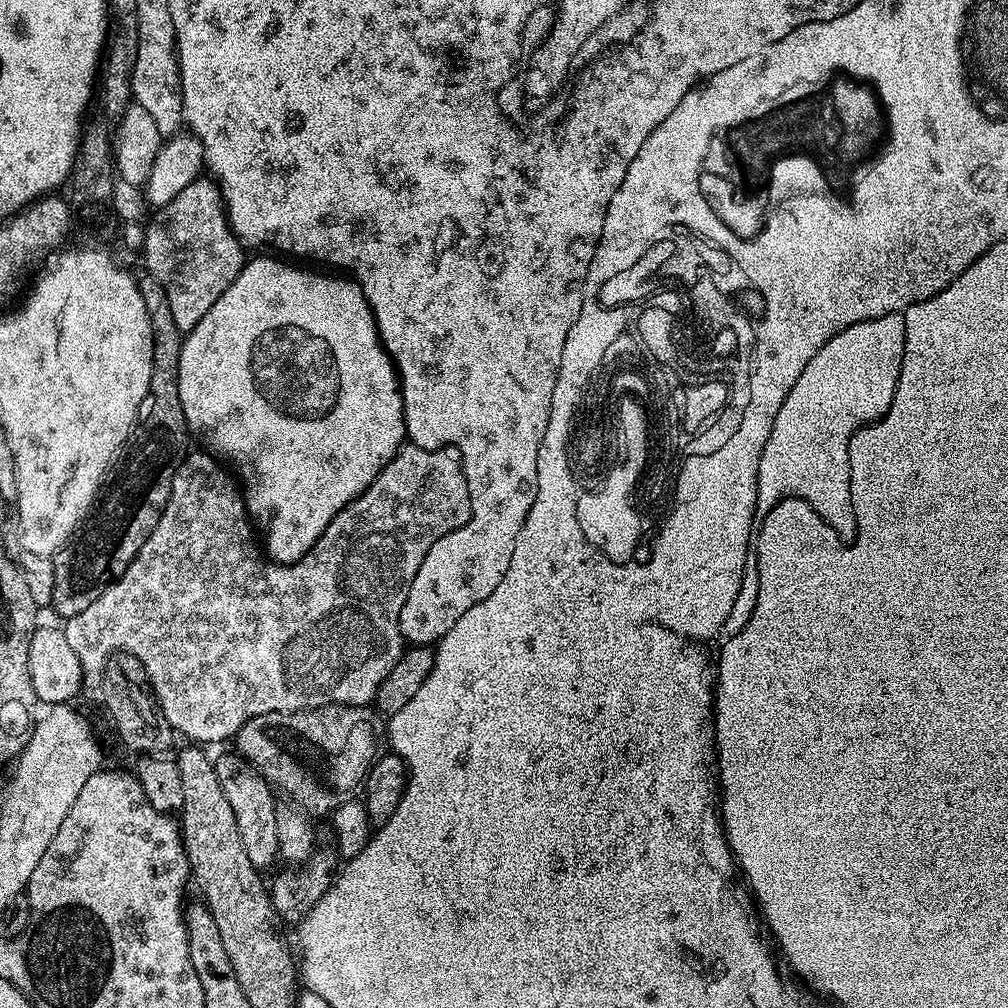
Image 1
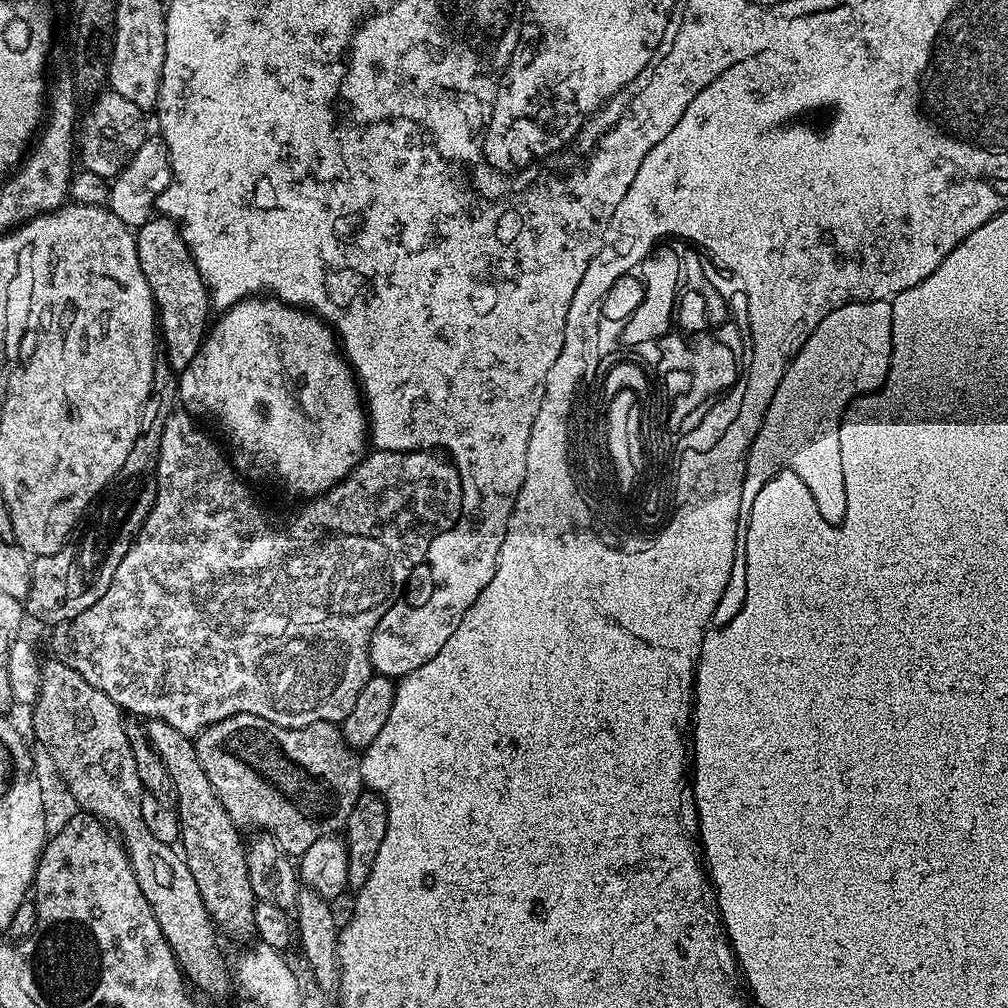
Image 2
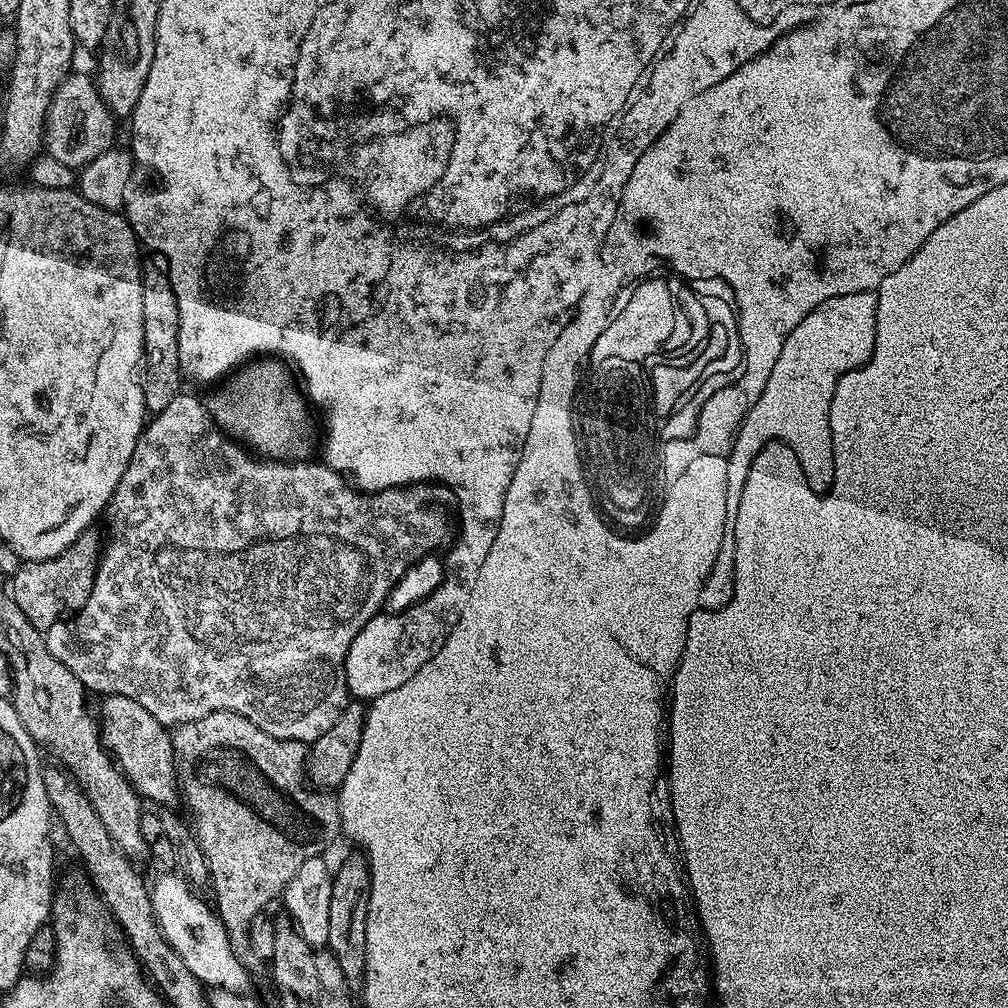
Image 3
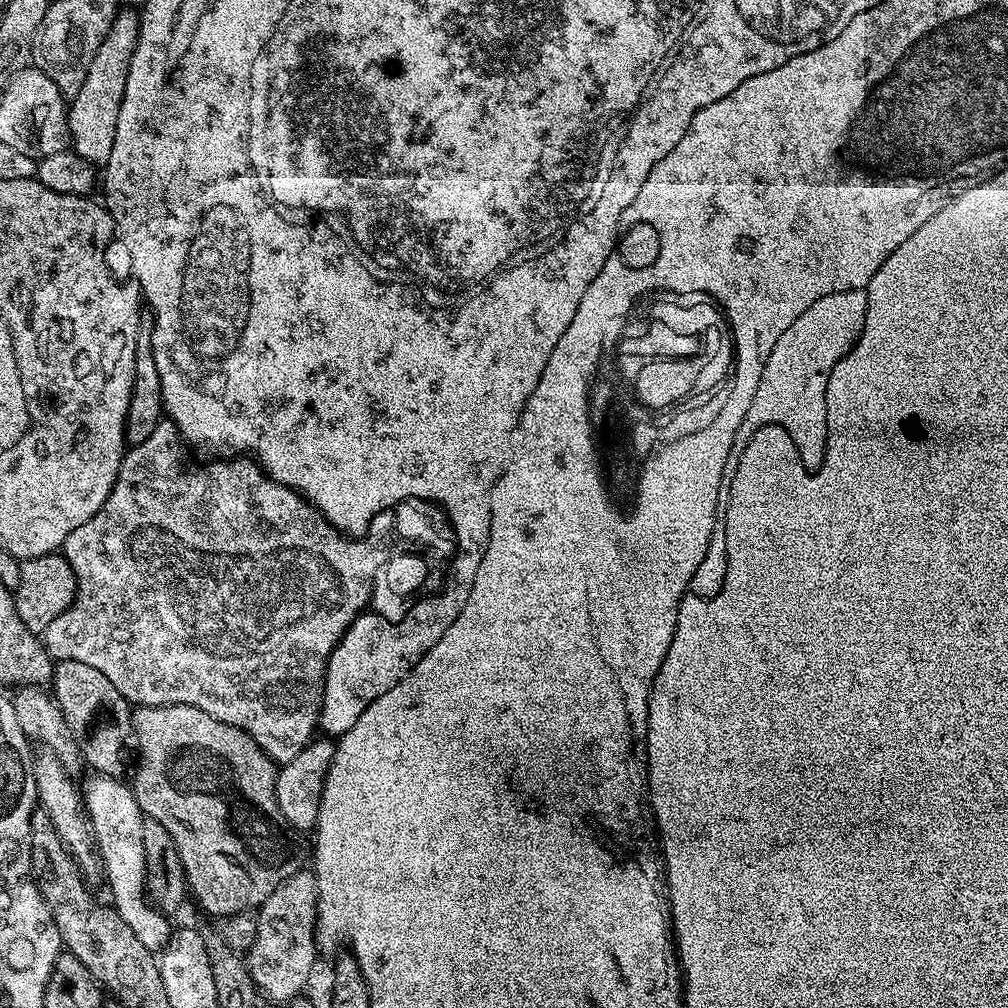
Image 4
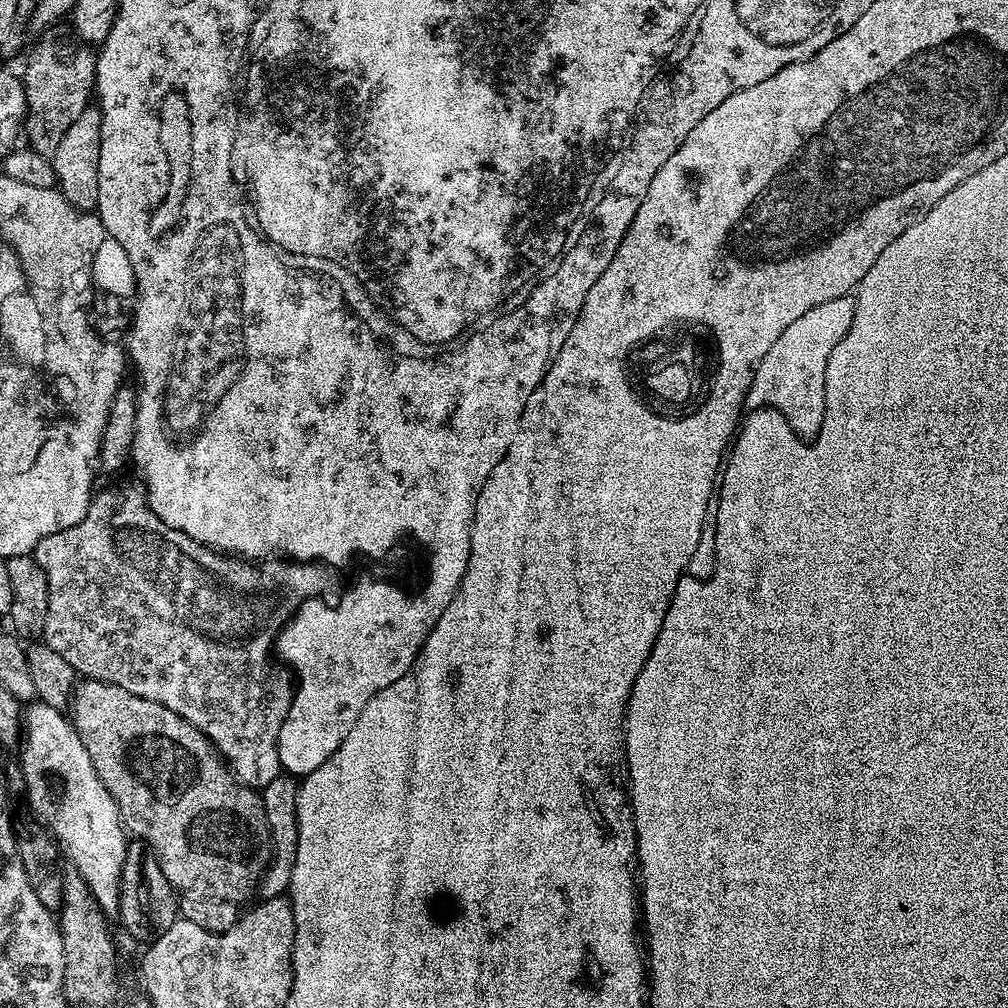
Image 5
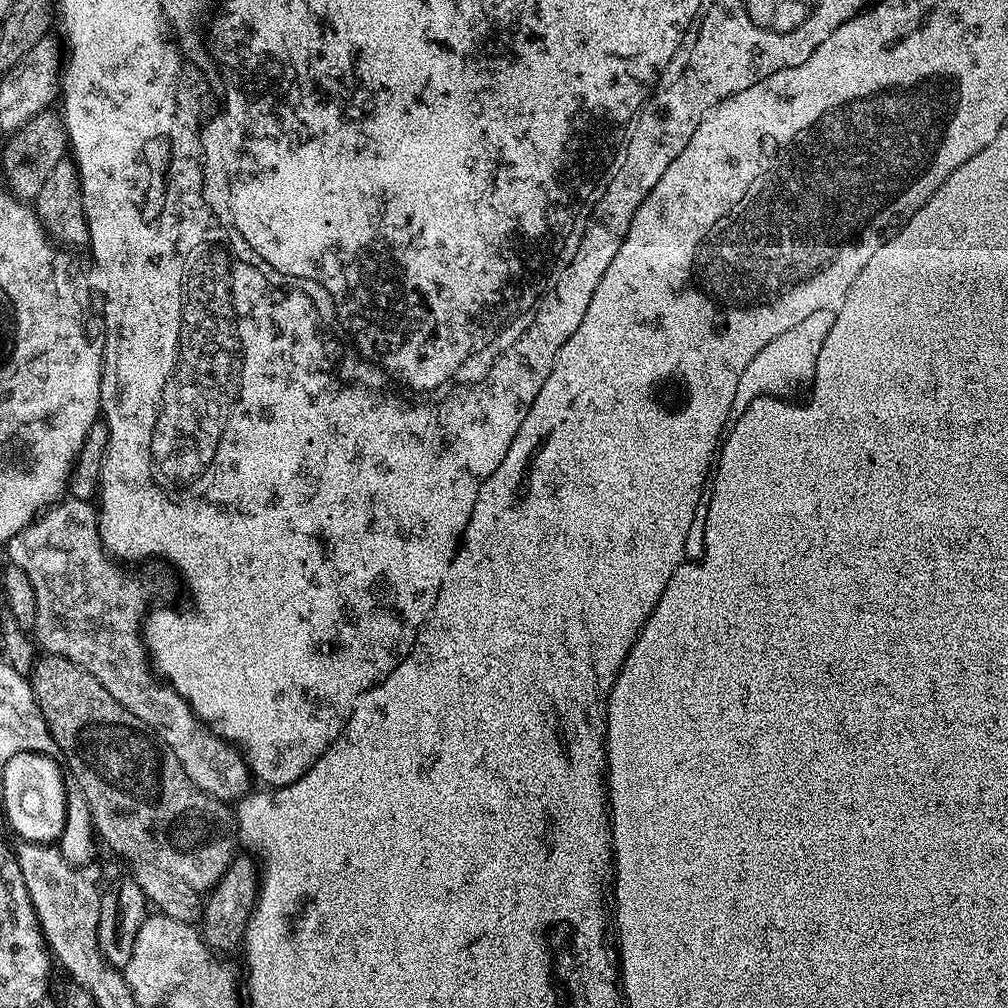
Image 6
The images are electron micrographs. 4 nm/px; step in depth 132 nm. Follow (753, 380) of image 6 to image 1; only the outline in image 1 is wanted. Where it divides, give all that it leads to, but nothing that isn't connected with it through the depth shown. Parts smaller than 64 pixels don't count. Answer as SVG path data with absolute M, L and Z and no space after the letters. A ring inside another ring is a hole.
M891 312L882 318L863 320L854 326L846 326L834 338L830 338L806 362L806 370L794 382L790 394L786 394L786 402L782 402L782 410L778 410L778 418L774 418L776 438L780 438L780 430L792 430L798 434L802 444L820 444L826 438L826 444L834 446L834 440L846 442L850 446L850 438L858 434L864 425L880 420L890 410L890 402L894 402L894 390L898 386L898 374L902 374L902 358L904 357L904 313Z

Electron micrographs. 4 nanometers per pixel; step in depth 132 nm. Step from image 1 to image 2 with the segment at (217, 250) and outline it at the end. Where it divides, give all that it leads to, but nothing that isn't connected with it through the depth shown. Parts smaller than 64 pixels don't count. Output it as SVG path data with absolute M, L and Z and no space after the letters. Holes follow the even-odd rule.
M157 215L138 229L135 238L138 262L142 266L142 274L146 274L152 299L156 302L158 324L162 329L162 348L168 351L166 362L173 372L182 373L199 354L210 326L208 286L200 277L200 271L188 253L188 243L180 237L180 229L175 220Z

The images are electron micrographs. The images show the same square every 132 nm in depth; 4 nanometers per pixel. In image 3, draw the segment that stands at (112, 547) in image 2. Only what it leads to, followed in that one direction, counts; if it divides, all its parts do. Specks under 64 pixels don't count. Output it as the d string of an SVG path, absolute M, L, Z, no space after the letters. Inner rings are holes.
M95 527L85 530L62 554L49 560L29 560L21 563L20 569L10 576L10 595L18 602L18 610L26 614L32 625L41 630L54 626L58 619L75 614L86 606L92 589L92 578L96 574L98 549L102 536Z

